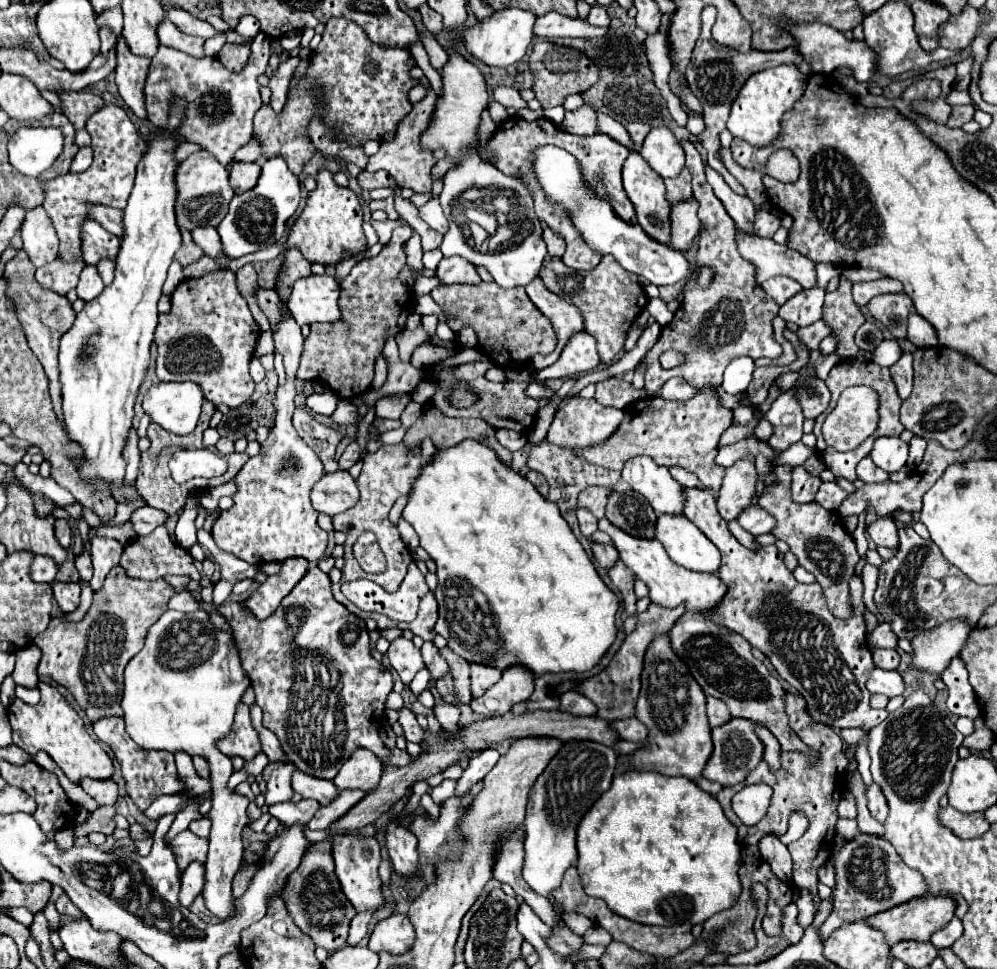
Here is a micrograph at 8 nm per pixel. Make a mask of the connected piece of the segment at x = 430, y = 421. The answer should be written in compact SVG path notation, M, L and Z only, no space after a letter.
M427 411L407 431L405 443L413 445L423 441L425 437L429 437L435 443L437 451L453 447L455 443L461 443L465 439L475 439L491 447L505 465L511 465L511 451L497 443L495 429L489 427L483 419L451 419L445 417L441 411Z

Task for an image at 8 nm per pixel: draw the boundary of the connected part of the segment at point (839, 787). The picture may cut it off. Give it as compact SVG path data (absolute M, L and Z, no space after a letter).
M787 691L785 711L787 711L791 721L801 721L799 735L803 735L803 739L811 739L809 747L813 747L821 753L821 761L817 765L809 765L809 759L797 751L793 751L793 753L781 751L781 767L777 771L771 771L769 765L765 761L761 761L755 767L755 771L751 771L747 775L747 779L745 779L745 783L741 783L741 787L751 785L751 783L767 783L773 789L773 797L771 797L771 805L769 805L765 817L751 827L743 827L739 817L731 811L731 797L739 791L739 789L735 789L735 785L723 787L721 793L717 795L717 801L721 803L725 817L735 823L739 845L757 845L759 839L763 839L765 835L777 835L777 837L783 835L787 831L787 819L793 811L803 811L805 815L809 815L809 829L805 831L805 835L799 841L789 845L789 853L793 857L793 883L797 887L809 889L811 895L815 897L815 901L819 901L819 897L817 897L817 869L829 861L831 849L835 843L837 803L841 801L843 791L845 791L847 757L843 753L843 739L833 731L833 727L825 727L825 725L813 723L809 719L809 715L805 713L803 697Z

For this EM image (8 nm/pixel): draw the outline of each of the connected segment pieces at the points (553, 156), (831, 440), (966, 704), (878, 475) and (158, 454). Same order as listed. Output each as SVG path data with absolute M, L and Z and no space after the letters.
M549 145L549 147L539 147L535 151L535 155L537 155L537 161L535 161L537 179L543 185L547 197L551 201L563 203L571 211L575 227L581 231L583 239L587 241L587 245L591 249L601 251L603 255L613 255L619 261L619 265L625 267L629 273L645 277L647 281L651 281L657 287L675 285L683 277L691 275L691 265L681 251L675 251L667 245L653 241L649 235L645 235L641 225L629 225L629 223L621 221L611 211L611 205L605 203L603 199L599 199L593 193L593 189L587 187L583 173L571 153Z
M863 385L847 387L841 393L835 409L827 415L823 423L823 437L829 443L829 447L837 451L849 451L855 449L861 441L865 441L877 429L877 421L879 421L877 407L879 407L879 399L871 387L863 387Z
M959 656L955 657L951 661L951 665L943 671L941 679L947 685L947 693L949 693L947 709L957 717L969 717L975 721L979 717L981 709L979 709L975 691L969 685L965 663L959 659Z
M871 457L861 459L861 463L857 465L857 477L863 483L879 483L879 481L887 481L889 475L885 471L881 471L879 467L875 467L875 463L871 461Z
M207 401L207 403L205 403L205 409L201 411L201 417L199 417L199 423L197 423L197 427L195 427L195 431L189 433L187 437L173 435L173 433L165 431L163 427L159 427L159 425L155 425L155 423L149 425L147 437L151 439L151 447L141 455L141 471L139 471L139 477L137 477L137 491L139 491L139 495L145 499L147 505L151 505L151 507L155 507L155 509L161 509L161 511L165 511L167 515L175 515L175 513L185 505L189 489L197 489L197 487L203 489L203 487L223 485L223 483L231 481L231 479L237 475L237 471L245 465L245 461L249 459L247 453L231 453L231 455L225 457L227 463L229 463L227 473L221 475L221 477L217 477L217 479L209 479L209 481L197 479L197 481L189 481L189 483L183 483L183 485L179 485L179 483L173 481L173 477L171 477L171 473L169 473L169 467L167 467L167 461L171 459L171 455L173 455L177 449L183 449L183 447L187 447L187 449L203 449L203 431L205 431L205 427L209 425L209 419L211 419L213 413L215 413L215 405Z

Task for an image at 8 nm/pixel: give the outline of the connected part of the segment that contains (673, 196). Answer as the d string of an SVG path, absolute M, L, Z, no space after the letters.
M685 167L681 171L681 175L675 177L675 179L665 179L665 187L667 187L667 201L671 205L689 199L693 195L691 193L691 173L689 173L689 169Z

